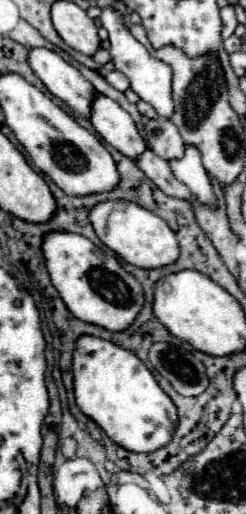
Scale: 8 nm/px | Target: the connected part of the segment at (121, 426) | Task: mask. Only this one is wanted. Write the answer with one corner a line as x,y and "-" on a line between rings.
81,335
73,351
73,389
77,407
93,419
109,439
127,451
145,453
161,449
177,427
177,409
163,393
153,373
131,351
93,337

